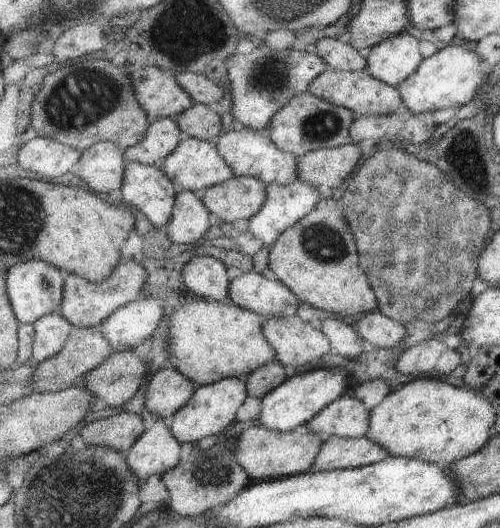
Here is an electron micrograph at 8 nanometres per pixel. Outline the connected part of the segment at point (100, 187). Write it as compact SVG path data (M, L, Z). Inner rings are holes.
M98 142L83 150L78 175L96 193L121 189L125 180L125 150L114 142Z

